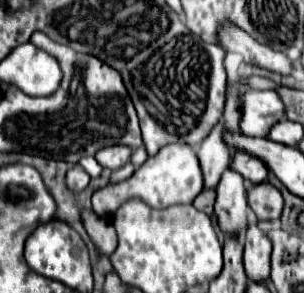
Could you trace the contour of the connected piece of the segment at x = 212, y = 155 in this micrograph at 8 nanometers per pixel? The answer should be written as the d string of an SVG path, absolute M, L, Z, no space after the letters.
M217 124L213 128L213 132L201 142L201 146L197 146L197 158L199 158L201 172L203 172L205 190L217 188L221 174L225 172L225 168L229 166L229 160L231 160L231 150L221 140L223 130L225 130L225 126Z

